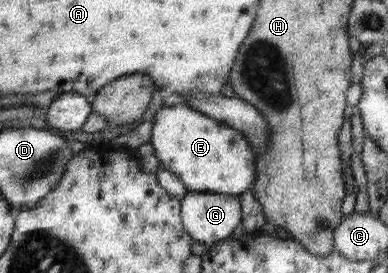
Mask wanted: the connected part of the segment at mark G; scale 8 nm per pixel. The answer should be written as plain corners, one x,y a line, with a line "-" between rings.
188,190
182,202
183,226
195,242
202,242
211,247
217,242
226,240
234,228
240,224
240,197
232,194
210,194
210,192
194,192

